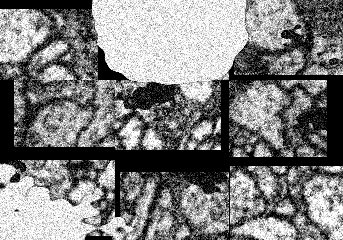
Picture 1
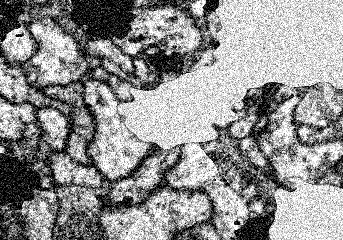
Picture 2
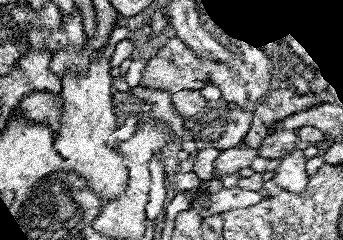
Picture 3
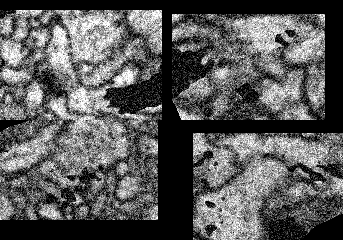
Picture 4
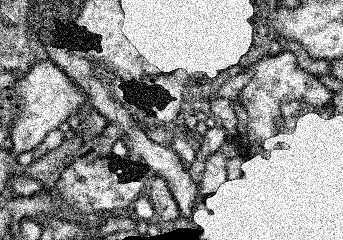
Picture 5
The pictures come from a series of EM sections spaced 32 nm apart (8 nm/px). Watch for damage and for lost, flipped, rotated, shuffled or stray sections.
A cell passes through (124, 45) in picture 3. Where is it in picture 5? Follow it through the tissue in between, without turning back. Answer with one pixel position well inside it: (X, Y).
(53, 141)

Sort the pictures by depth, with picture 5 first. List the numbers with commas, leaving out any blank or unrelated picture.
5, 2, 1, 4, 3

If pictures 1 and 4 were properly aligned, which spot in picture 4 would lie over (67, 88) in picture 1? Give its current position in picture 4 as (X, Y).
(105, 72)

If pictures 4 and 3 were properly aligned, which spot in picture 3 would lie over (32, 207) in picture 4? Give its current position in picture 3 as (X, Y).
(129, 34)

